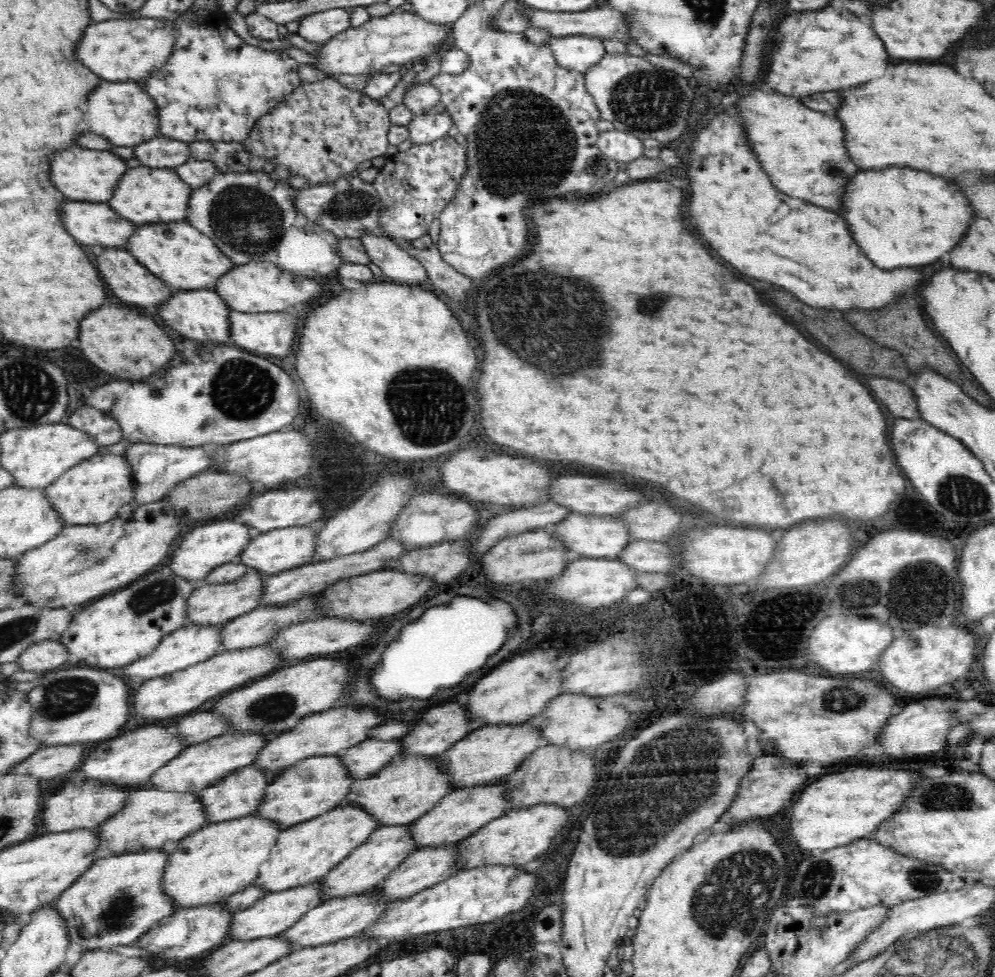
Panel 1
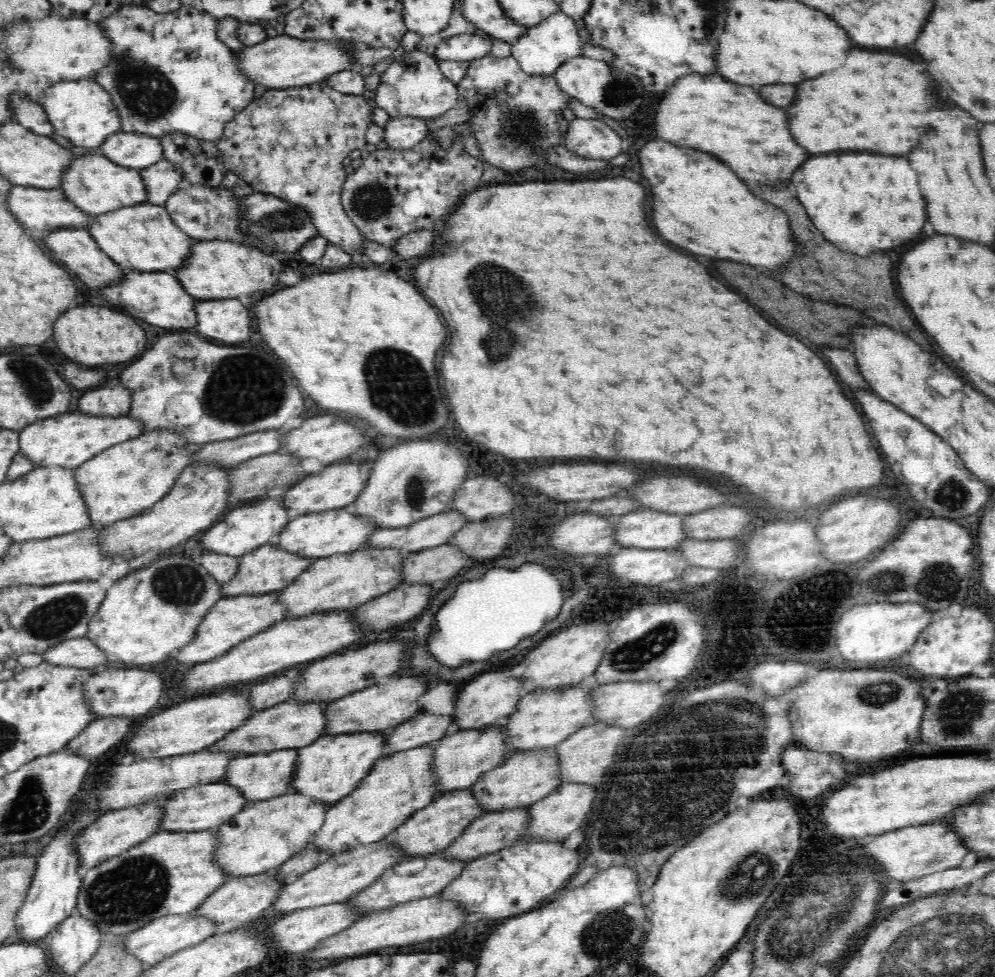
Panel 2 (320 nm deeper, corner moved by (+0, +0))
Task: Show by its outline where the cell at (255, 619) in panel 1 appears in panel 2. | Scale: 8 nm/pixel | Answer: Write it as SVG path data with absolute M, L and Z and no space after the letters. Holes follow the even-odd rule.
M394 549L354 551L317 559L298 578L274 598L279 618L304 619L313 614L351 611L361 604L382 596L399 585L399 570L404 556Z

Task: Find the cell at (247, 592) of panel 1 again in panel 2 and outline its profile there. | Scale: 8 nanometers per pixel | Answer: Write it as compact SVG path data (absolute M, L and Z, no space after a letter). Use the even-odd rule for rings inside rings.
M272 542L241 556L235 575L220 586L219 594L224 599L278 594L283 588L290 586L309 565L309 559L299 558L298 555L288 555L278 550Z

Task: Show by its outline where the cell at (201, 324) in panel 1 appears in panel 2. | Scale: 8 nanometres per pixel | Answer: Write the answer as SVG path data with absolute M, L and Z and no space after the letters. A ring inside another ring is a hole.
M128 270L130 276L126 276L126 284L106 288L102 294L112 306L120 306L120 312L128 312L136 318L146 320L152 326L160 328L172 328L172 330L188 330L198 326L198 314L196 314L196 298L186 292L186 288L178 280L178 277L170 272L140 272Z

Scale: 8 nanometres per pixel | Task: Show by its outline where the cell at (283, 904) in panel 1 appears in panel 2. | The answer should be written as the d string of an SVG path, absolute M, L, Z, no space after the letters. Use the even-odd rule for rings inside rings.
M387 840L372 843L366 846L360 845L350 852L342 855L331 856L328 860L317 864L313 869L303 873L298 880L291 881L276 892L276 896L271 900L270 907L278 914L284 916L294 911L302 911L309 908L325 907L329 904L345 903L350 900L355 893L372 884L382 872L391 865L402 860L402 856L394 856L394 851L390 851Z

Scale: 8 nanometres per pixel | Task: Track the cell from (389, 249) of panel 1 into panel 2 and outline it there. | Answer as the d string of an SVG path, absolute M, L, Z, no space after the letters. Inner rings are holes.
M329 81L306 86L284 89L268 89L254 99L244 111L226 123L222 138L217 142L222 160L230 171L243 178L255 191L284 197L294 205L306 206L313 212L318 230L332 244L338 245L346 253L357 252L366 255L369 250L369 237L348 217L342 205L343 186L349 174L344 169L345 160L352 150L370 148L367 130L374 125L375 100L340 92Z

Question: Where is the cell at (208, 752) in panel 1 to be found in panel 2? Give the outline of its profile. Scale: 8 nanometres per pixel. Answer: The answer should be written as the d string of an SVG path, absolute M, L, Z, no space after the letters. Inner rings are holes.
M278 704L270 710L256 712L254 716L244 721L238 728L228 732L222 740L212 744L206 750L211 756L229 756L231 759L243 756L252 756L258 752L272 752L272 750L296 750L312 744L322 732L324 717L322 716L324 704Z

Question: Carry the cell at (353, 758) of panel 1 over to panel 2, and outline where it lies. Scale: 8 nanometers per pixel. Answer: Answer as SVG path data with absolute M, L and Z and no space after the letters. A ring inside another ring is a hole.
M418 712L413 718L396 726L384 736L386 756L408 752L420 746L433 747L434 743L446 736L452 726L452 716L437 716Z

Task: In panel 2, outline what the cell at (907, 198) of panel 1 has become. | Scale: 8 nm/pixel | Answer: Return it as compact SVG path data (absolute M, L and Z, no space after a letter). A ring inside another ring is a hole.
M834 154L834 156L812 156L810 164L796 172L793 186L798 190L800 203L814 220L816 228L824 234L836 248L854 256L866 258L874 252L896 250L908 246L922 236L922 230L928 222L928 202L920 192L918 172L910 168L906 158L892 156L872 156L872 154Z

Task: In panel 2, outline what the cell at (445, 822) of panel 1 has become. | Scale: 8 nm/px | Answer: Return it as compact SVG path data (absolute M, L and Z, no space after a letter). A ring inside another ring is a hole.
M556 748L542 752L517 752L506 756L496 768L482 773L468 790L481 814L494 814L504 811L527 809L537 800L542 800L557 786L558 774L555 770L554 753Z

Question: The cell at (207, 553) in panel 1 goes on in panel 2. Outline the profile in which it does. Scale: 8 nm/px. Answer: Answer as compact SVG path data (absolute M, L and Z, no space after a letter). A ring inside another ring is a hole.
M280 495L266 496L256 500L251 506L236 507L224 513L216 523L202 533L202 540L200 540L202 552L240 559L246 553L271 544L291 519L283 510L282 504L276 502L278 498Z

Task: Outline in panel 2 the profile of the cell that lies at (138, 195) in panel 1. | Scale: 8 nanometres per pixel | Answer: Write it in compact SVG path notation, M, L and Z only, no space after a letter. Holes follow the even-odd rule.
M102 153L78 155L77 162L65 176L65 184L61 189L68 195L70 201L74 201L74 205L78 205L82 211L93 216L150 203L149 185L145 183L141 169L116 164Z

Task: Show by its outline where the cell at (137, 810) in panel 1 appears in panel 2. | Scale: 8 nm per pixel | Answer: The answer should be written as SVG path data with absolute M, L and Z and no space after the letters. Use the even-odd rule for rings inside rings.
M224 782L194 785L181 791L174 791L159 804L158 833L182 834L188 832L204 832L208 828L216 828L230 820L230 816L238 814L246 802L234 787Z

